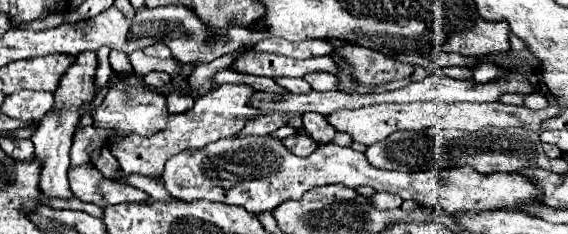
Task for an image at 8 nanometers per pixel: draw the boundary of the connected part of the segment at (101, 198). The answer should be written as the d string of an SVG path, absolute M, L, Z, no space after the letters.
M90 162L70 168L68 180L70 180L72 192L78 200L98 204L100 208L114 206L114 204L150 202L152 200L146 192L142 192L138 188L132 188L118 180L104 178L102 172L98 168L94 168Z

